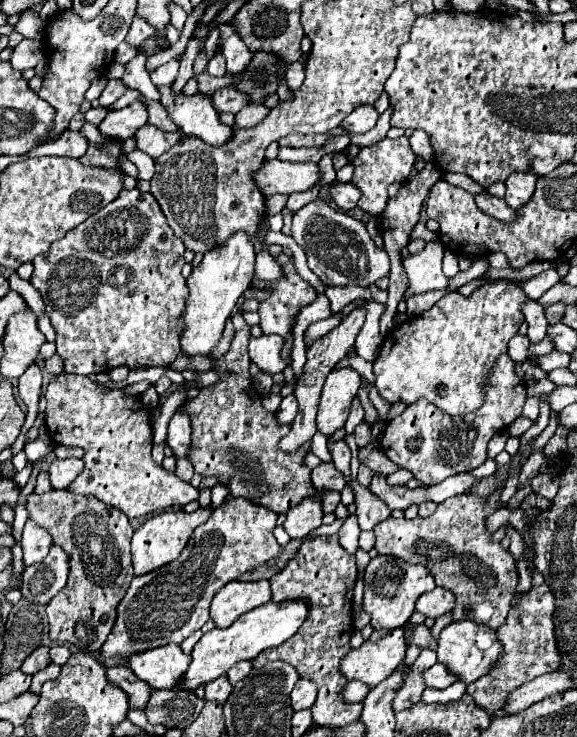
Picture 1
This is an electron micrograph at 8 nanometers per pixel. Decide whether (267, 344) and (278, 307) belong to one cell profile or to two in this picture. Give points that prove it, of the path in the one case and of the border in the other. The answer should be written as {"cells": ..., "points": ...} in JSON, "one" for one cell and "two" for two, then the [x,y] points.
{"cells":"two","points":[[263,334],[276,334],[284,337],[285,345],[282,351],[282,355],[285,358],[290,359]]}

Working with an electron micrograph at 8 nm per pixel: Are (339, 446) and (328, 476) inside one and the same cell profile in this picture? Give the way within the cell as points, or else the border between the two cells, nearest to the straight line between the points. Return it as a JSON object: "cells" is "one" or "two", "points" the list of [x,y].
{"cells":"two","points":[[331,462],[334,464],[334,467],[344,476],[347,485]]}

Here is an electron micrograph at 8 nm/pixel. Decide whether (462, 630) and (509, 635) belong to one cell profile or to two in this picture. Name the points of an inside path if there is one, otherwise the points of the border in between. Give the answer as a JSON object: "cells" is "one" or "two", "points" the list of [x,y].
{"cells":"two","points":[[467,686],[470,683],[476,682],[476,679],[487,675],[492,665],[498,660],[502,652],[502,642],[499,636],[497,636],[496,630]]}

